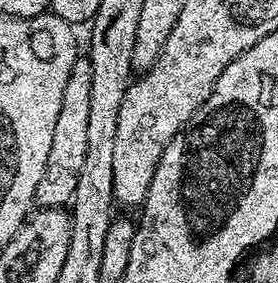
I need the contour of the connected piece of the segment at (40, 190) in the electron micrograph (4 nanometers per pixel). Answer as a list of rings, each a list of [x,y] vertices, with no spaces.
[[[79,58],[74,61],[68,74],[68,82],[64,82],[64,94],[60,97],[60,114],[56,117],[56,127],[52,130],[52,147],[48,149],[48,166],[44,166],[44,174],[36,186],[34,203],[39,209],[65,209],[76,194],[76,182],[80,178],[80,170],[84,166],[84,157],[88,151],[88,113],[92,99],[92,66],[89,59]]]

